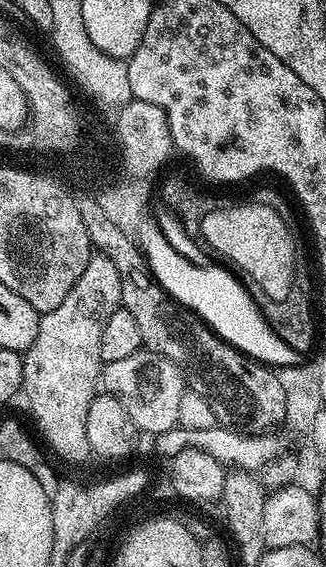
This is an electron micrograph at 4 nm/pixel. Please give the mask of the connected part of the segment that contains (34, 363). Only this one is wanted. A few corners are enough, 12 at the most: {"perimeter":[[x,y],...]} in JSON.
{"perimeter":[[94,255],[40,315],[23,357],[33,418],[60,461],[92,457],[89,404],[120,277]]}

